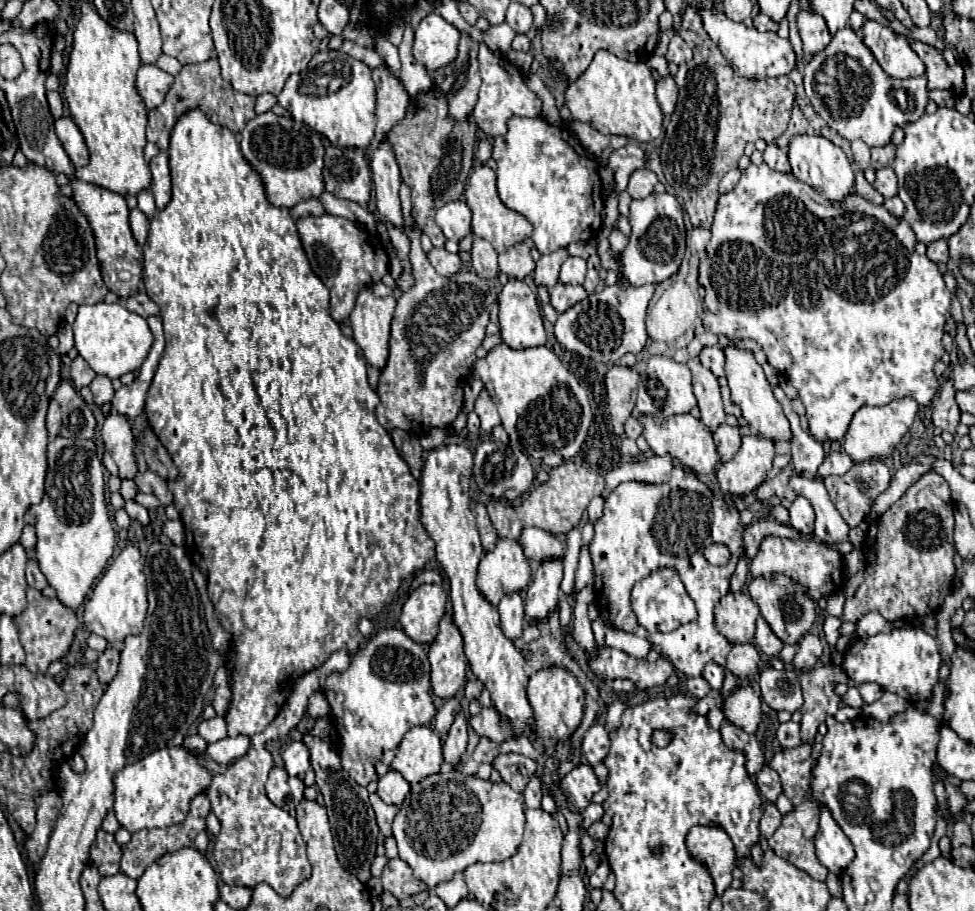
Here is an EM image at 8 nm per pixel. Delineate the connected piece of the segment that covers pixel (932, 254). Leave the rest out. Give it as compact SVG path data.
M938 239L938 241L930 243L926 255L928 255L934 263L946 263L946 261L948 261L948 245L946 245L946 239Z

